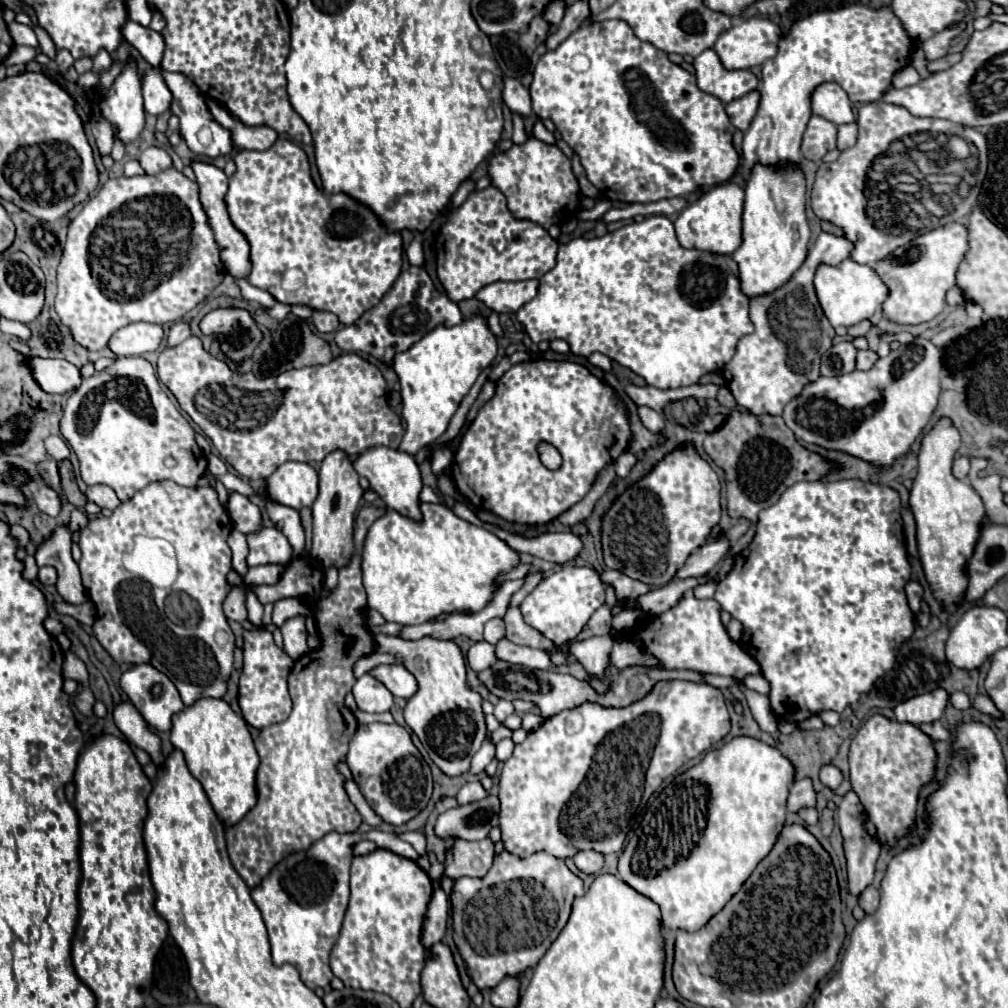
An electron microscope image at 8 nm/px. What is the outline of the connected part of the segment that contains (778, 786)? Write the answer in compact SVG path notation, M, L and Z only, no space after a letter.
M736 737L720 749L706 753L698 765L674 777L674 781L648 805L638 831L620 855L618 879L660 907L660 925L664 929L698 931L720 911L720 907L724 907L724 903L728 903L728 899L732 899L744 879L754 871L756 863L760 863L776 843L776 835L784 825L786 797L792 779L792 763L782 757L776 747L750 737Z

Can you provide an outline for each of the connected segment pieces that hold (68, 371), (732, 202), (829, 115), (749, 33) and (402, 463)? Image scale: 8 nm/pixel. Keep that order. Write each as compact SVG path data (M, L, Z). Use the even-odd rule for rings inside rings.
M32 359L30 367L40 387L48 393L68 393L82 383L80 369L62 359Z
M732 181L704 193L698 201L688 205L674 221L680 245L684 249L700 249L718 255L732 255L742 243L742 207L744 207L744 189L740 189Z
M822 83L812 91L810 97L812 103L812 113L820 115L836 125L842 123L852 123L854 113L852 113L852 103L846 95L846 91L838 83Z
M752 17L736 23L724 35L720 35L712 49L718 53L726 69L750 69L776 55L778 39L778 25L774 25L770 19Z
M370 447L352 461L352 467L360 477L366 477L370 481L370 487L386 501L388 509L394 509L412 519L420 519L418 493L422 489L422 479L420 469L412 455L388 447Z

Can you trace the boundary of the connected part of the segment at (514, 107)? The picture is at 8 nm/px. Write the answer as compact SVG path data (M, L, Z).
M504 77L504 89L502 89L502 99L510 107L510 111L520 113L522 117L528 117L532 113L530 105L530 93L528 89L514 77Z

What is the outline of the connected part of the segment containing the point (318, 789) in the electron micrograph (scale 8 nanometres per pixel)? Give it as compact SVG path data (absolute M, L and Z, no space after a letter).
M364 507L356 515L356 555L348 567L340 569L338 587L332 593L324 593L324 569L310 555L290 561L280 577L278 585L252 585L252 593L260 603L274 603L284 597L308 599L316 607L316 623L322 645L318 651L302 655L288 677L288 689L292 695L292 713L286 721L264 727L254 741L260 755L260 767L256 771L256 805L236 823L224 825L228 855L250 889L290 853L312 847L326 833L354 833L362 817L344 791L344 777L338 773L336 763L344 759L348 741L352 739L358 723L350 709L344 705L346 691L356 681L352 677L352 665L356 659L374 651L374 639L364 625L366 595L360 573L360 543L372 521L384 515L384 509Z

